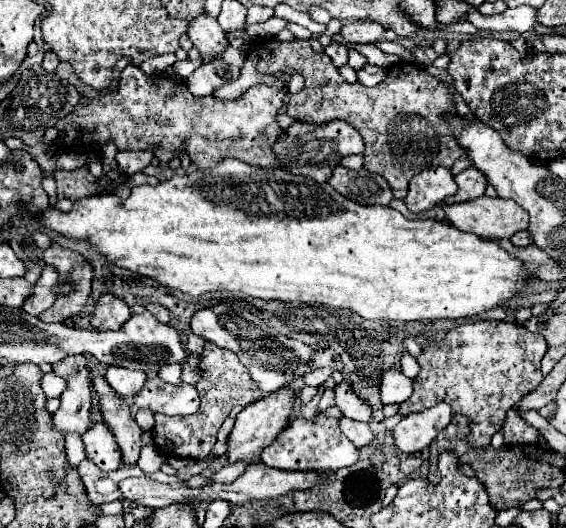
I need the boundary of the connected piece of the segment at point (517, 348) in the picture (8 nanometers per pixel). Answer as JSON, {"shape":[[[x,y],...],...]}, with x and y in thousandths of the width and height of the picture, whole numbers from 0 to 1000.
{"shape":[[[825,608],[790,627],[783,646],[747,657],[737,680],[744,706],[733,714],[730,748],[705,767],[705,782],[737,782],[786,759],[804,786],[829,794],[825,839],[836,850],[860,850],[867,828],[885,813],[896,778],[956,725],[952,684],[963,665],[963,638],[942,634],[913,612]]]}

